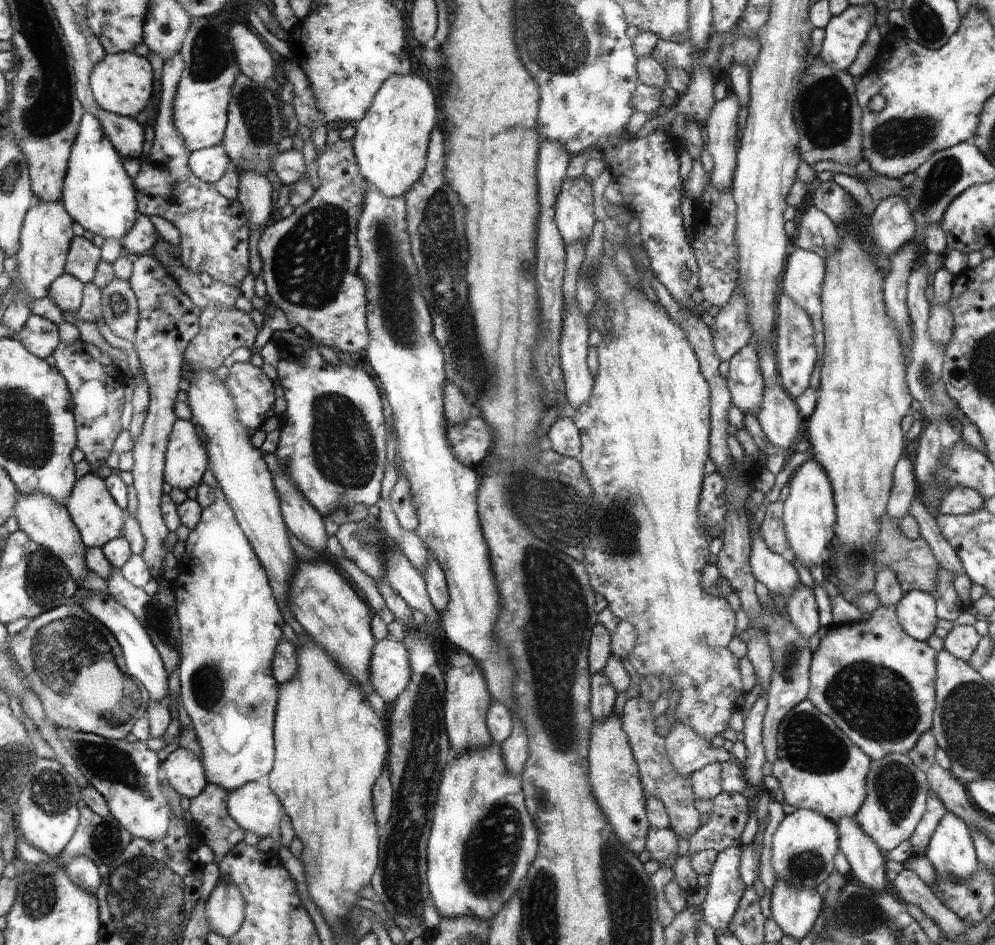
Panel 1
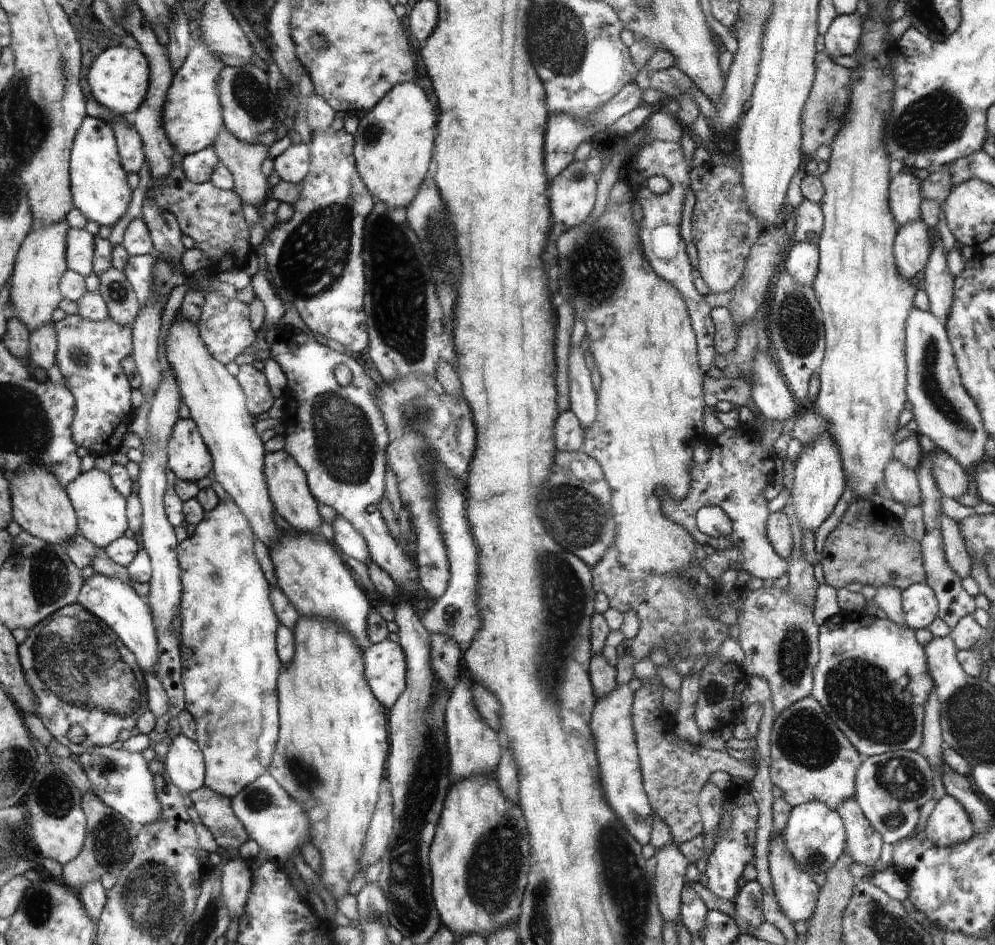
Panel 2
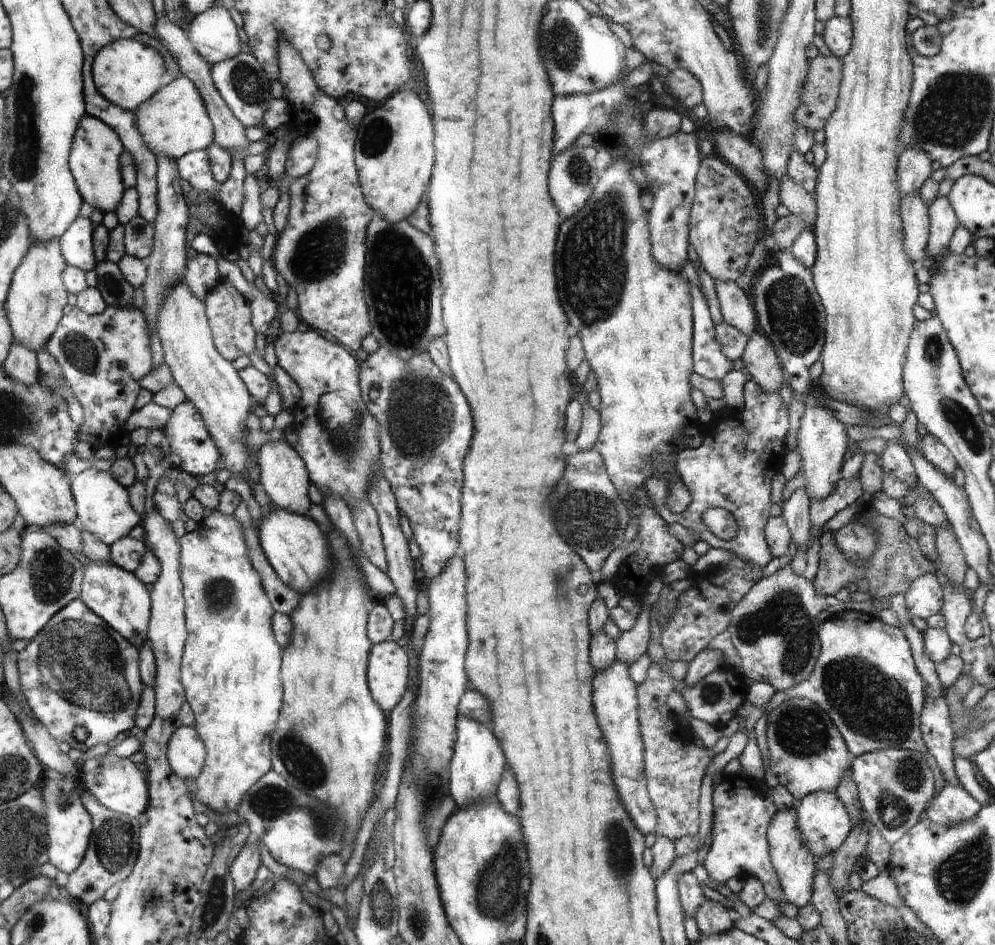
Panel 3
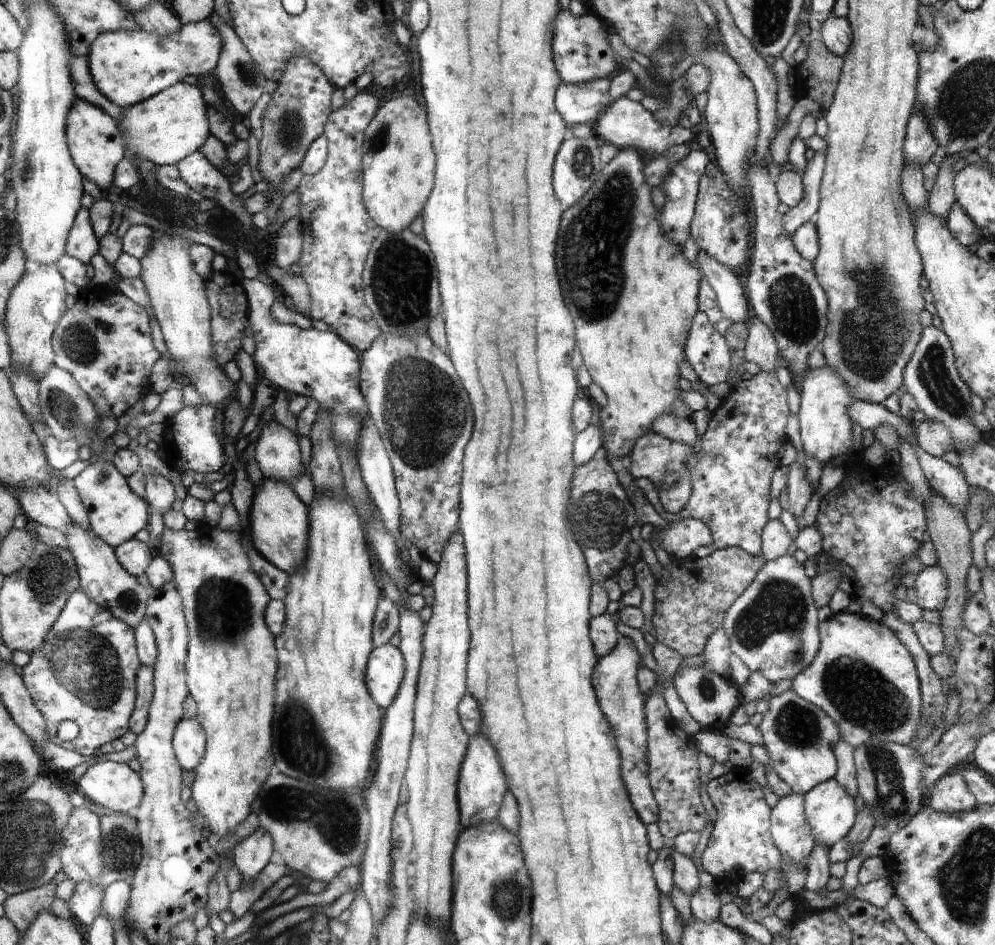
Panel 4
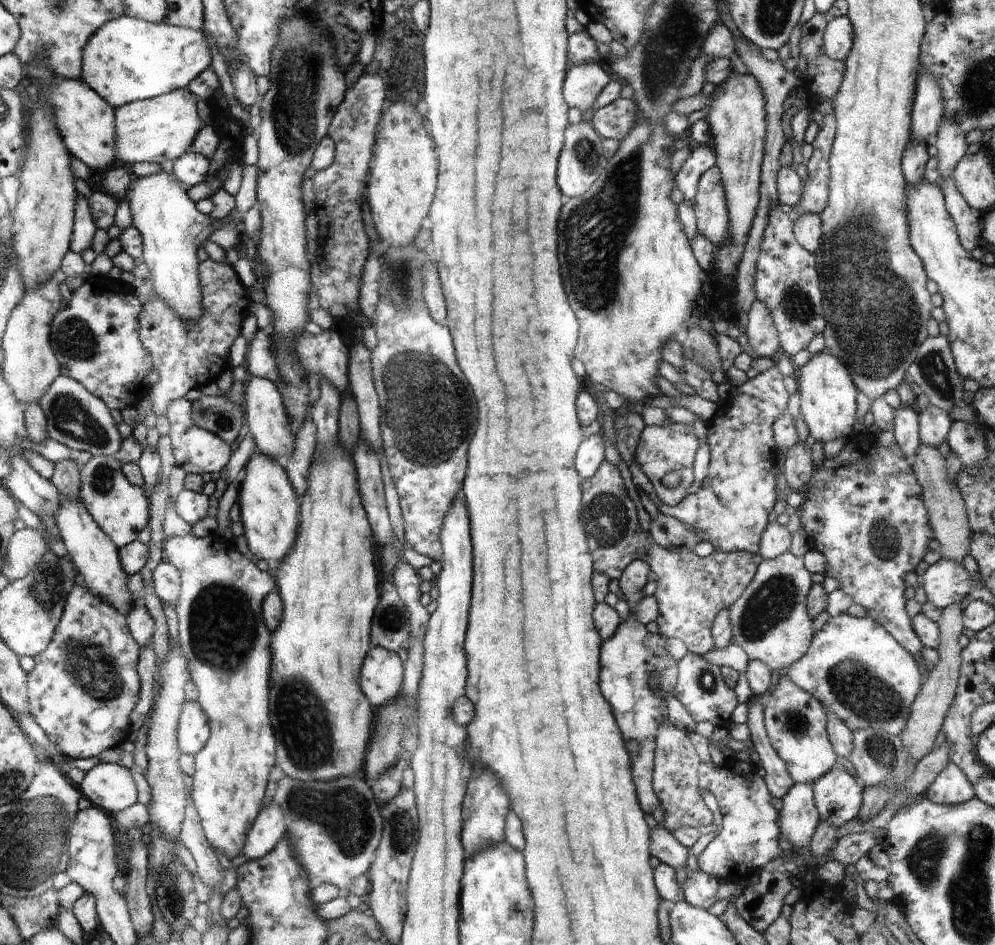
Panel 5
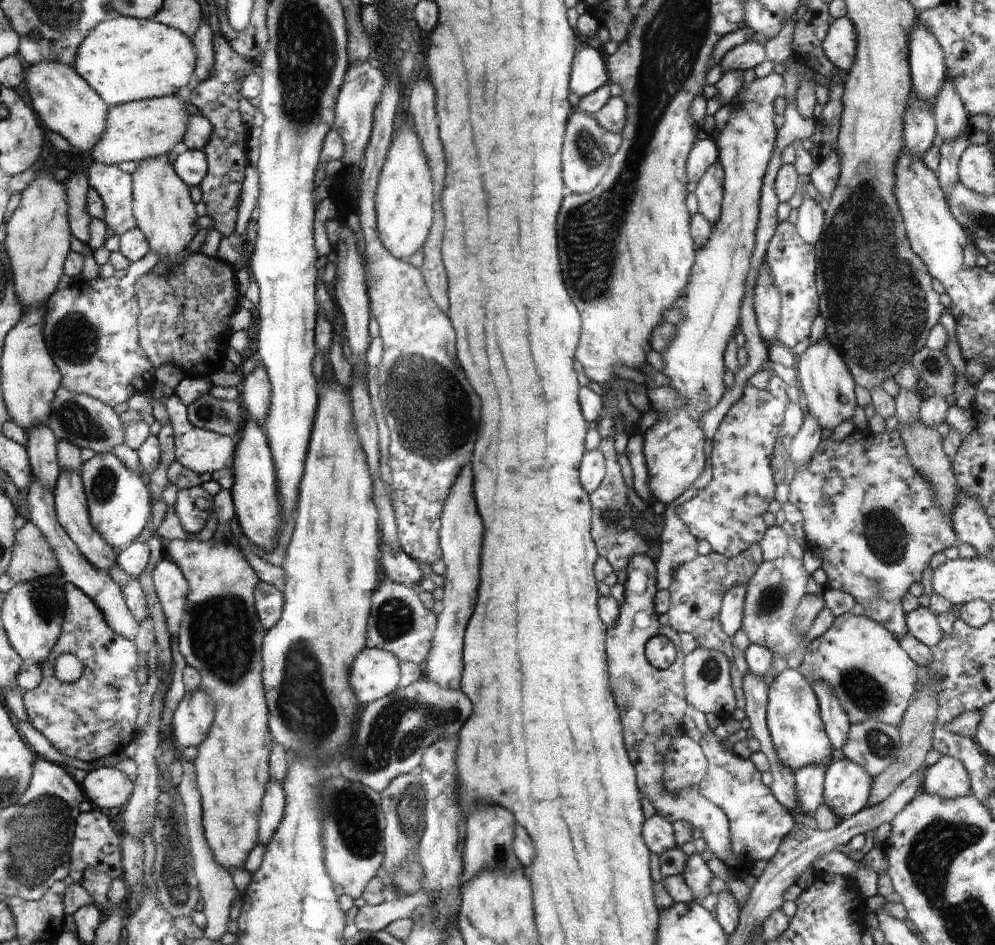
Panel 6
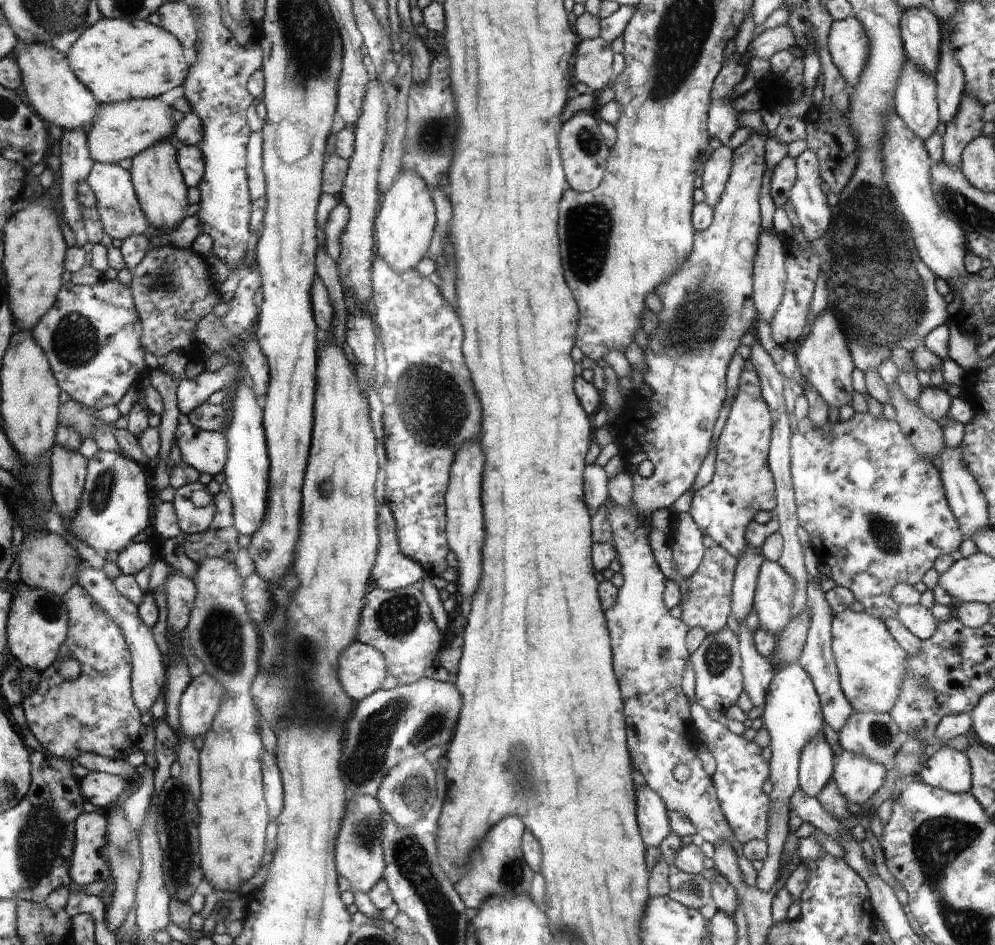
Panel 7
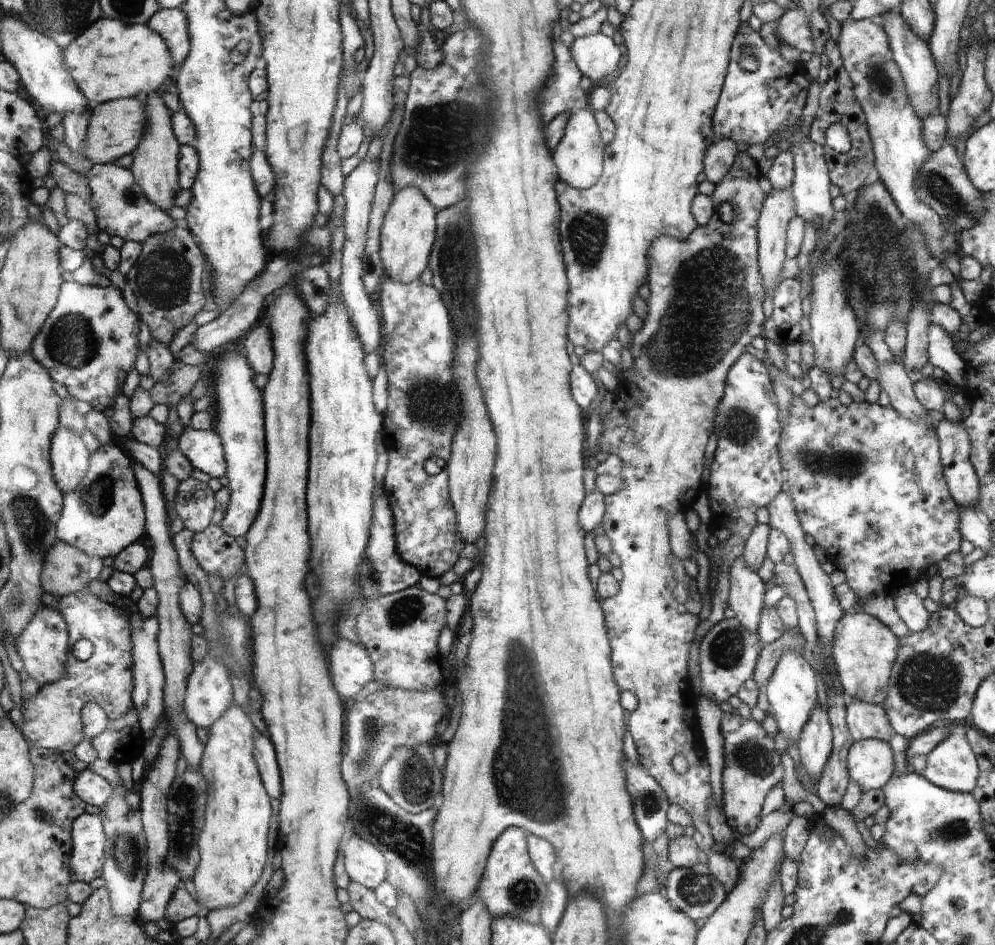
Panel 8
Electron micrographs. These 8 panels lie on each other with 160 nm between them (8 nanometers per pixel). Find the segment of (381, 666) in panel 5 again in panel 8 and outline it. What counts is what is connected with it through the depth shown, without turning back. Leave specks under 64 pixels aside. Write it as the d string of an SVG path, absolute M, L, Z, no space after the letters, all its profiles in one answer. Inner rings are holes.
M336 639L330 652L330 668L338 692L346 698L356 696L372 678L374 665L366 647L346 639Z

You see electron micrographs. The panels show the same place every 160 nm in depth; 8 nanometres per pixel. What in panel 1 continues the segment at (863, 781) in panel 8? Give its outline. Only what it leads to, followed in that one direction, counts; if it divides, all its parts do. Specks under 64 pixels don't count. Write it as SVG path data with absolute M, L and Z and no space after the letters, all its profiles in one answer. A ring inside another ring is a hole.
M797 809L787 814L774 831L771 840L771 865L777 881L797 889L815 889L834 872L834 856L838 854L836 824L814 809Z

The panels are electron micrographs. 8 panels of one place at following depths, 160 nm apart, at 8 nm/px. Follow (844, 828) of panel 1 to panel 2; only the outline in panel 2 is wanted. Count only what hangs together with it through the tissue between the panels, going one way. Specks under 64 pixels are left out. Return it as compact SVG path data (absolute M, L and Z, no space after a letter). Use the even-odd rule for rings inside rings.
M854 797L838 804L836 810L841 813L848 836L846 850L858 864L872 870L878 867L882 850L882 837L864 816Z

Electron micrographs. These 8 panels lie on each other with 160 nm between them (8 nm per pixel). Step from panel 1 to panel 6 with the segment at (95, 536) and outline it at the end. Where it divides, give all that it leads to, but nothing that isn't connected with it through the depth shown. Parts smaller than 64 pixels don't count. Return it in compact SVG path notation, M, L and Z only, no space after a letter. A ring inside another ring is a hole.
M113 453L96 454L83 464L80 474L84 485L93 526L112 549L129 546L150 520L150 494L142 478L126 468Z

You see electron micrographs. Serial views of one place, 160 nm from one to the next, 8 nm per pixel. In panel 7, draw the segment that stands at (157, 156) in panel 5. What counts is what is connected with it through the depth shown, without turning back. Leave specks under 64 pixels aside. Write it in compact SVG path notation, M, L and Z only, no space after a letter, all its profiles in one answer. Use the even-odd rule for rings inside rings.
M158 98L130 99L114 103L104 103L98 107L97 119L88 128L89 152L93 160L98 163L118 164L126 158L134 158L140 152L153 147L154 144L168 140L177 128L177 123L172 117L172 107Z

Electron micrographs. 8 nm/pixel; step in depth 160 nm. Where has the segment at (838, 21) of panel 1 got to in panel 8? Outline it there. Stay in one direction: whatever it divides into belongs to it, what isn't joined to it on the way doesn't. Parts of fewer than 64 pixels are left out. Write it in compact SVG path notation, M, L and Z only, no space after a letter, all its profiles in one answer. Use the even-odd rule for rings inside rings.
M849 19L841 25L842 30L836 40L836 46L842 58L842 68L846 70L852 82L854 98L858 100L866 117L873 146L874 164L880 174L880 181L893 195L905 220L920 230L920 234L924 236L924 244L930 250L930 256L943 261L948 250L958 252L958 232L946 227L941 216L928 204L924 204L916 194L918 172L922 170L922 164L931 152L922 142L921 120L914 114L906 98L904 80L893 60L888 34L876 19Z

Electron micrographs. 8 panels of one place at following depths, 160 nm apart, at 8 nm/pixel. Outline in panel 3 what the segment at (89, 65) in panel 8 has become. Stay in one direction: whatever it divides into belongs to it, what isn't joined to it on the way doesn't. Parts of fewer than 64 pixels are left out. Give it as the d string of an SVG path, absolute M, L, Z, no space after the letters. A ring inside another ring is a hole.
M224 6L209 8L201 15L190 17L186 26L185 33L189 36L190 42L197 49L197 53L210 66L220 63L221 60L233 57L240 50L240 42L238 42L238 31L235 22L228 16L228 10ZM116 39L113 43L110 43L108 46L101 48L100 51L98 51L98 54L96 55L96 60L94 60L93 63L93 79L95 80L96 87L98 90L105 96L106 100L112 101L115 105L118 105L119 107L122 107L123 109L128 109L130 111L137 110L138 107L141 106L142 103L145 103L148 99L152 99L154 95L157 94L158 91L161 90L162 86L164 86L165 79L164 76L166 75L167 68L171 65L171 59L170 63L167 63L167 59L165 59L165 56L167 56L164 52L159 52L155 50L152 46L145 45L141 41L135 40L135 39Z

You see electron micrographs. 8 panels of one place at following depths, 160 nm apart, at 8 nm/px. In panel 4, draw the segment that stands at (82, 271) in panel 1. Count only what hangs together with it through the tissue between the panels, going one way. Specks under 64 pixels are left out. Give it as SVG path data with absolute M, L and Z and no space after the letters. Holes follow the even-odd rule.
M82 207L77 212L76 222L69 232L68 244L66 246L66 255L79 258L85 265L98 253L99 238L94 232L89 209Z

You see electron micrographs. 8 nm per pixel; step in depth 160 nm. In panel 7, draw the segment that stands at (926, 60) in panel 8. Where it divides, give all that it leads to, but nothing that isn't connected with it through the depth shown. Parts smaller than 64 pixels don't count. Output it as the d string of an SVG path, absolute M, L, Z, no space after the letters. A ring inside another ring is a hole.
M906 58L904 66L902 66L901 79L898 80L895 113L904 122L906 128L912 134L916 134L923 142L926 141L928 136L932 136L936 132L940 122L934 76L932 74L926 74L924 70L920 70L908 58Z

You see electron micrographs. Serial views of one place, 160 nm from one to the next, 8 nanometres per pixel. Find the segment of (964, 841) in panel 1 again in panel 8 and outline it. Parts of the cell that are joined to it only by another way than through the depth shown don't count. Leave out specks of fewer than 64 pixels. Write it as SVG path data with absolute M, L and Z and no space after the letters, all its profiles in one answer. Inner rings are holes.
M953 722L949 723L946 740L942 740L932 752L926 756L926 768L922 772L925 780L931 784L950 790L951 792L972 793L978 783L978 764L976 756L970 747L970 742L966 738L969 723Z

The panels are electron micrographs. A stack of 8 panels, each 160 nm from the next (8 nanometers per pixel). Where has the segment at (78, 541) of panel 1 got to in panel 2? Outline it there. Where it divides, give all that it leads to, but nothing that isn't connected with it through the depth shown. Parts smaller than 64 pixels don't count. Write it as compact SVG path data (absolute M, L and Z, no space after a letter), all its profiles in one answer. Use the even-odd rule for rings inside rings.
M31 467L28 470L10 473L13 491L14 520L31 535L55 545L65 546L74 535L80 532L76 509L66 488L48 470Z

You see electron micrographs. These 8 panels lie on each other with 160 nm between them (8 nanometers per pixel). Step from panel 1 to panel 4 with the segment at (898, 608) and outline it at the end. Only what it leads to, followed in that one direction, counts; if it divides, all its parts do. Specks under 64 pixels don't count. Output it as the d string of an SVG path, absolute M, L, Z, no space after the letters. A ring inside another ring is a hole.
M938 564L925 567L917 574L915 588L917 604L924 610L938 610L944 606L947 597L947 576Z

